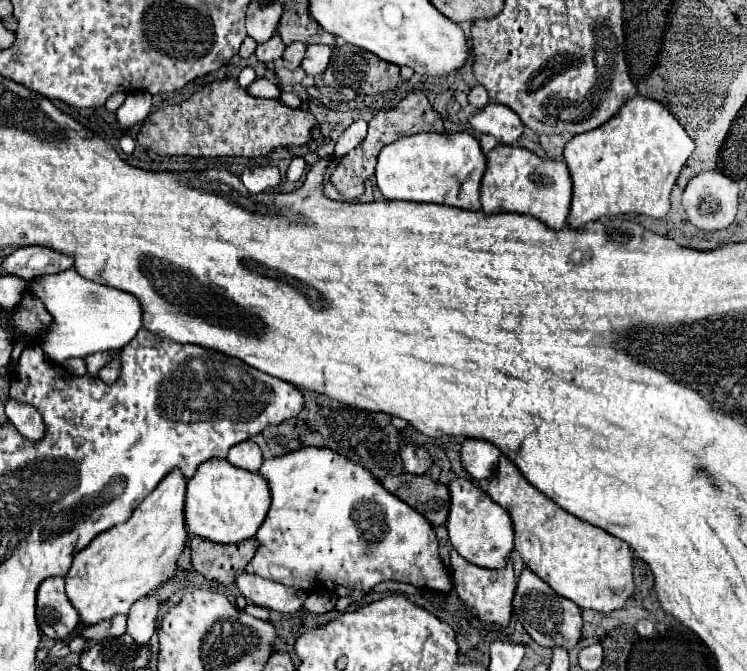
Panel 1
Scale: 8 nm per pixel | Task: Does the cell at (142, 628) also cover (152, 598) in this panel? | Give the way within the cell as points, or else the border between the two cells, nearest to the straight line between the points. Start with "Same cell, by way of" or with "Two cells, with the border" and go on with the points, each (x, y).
Same cell, by way of (146, 623)

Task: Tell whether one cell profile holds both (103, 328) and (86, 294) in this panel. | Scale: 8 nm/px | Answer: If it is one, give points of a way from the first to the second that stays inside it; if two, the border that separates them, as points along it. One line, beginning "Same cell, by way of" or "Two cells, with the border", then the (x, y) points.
Same cell, by way of (92, 314)

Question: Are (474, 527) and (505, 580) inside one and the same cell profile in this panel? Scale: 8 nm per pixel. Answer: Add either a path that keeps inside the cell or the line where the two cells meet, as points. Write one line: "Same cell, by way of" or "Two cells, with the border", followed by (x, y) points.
Two cells, with the border (452, 550), (457, 551), (470, 564), (487, 569), (503, 568), (506, 565), (506, 560), (510, 558)

